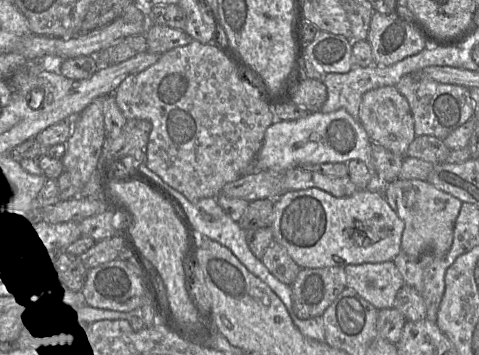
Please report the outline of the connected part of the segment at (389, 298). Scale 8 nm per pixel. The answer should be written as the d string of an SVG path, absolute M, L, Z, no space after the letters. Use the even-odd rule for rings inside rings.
M393 261L343 268L347 288L353 289L377 310L394 308L396 295L405 283Z

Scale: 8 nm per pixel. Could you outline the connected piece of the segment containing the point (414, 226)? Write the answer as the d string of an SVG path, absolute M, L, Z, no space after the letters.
M397 178L387 184L395 190L397 214L405 224L401 239L402 252L411 258L419 258L426 253L446 254L453 243L454 226L463 202L426 180Z

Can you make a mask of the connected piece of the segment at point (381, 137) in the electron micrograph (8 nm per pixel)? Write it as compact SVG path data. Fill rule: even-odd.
M388 85L371 89L363 94L359 108L360 123L372 142L391 152L406 157L411 142L416 137L414 120L406 98L396 86Z

